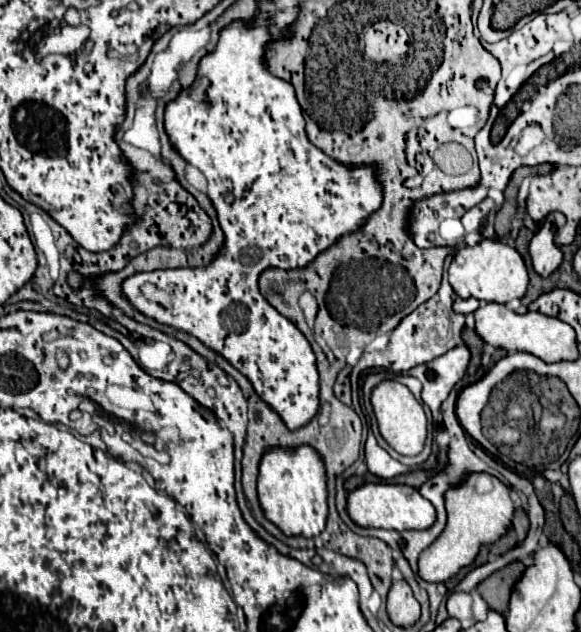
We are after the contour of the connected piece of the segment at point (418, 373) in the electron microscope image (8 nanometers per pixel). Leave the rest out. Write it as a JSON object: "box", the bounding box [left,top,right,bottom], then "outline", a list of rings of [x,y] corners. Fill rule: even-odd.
{"box":[407,345,469,419],"outline":[[[459,345],[447,351],[447,355],[433,359],[431,363],[423,363],[407,371],[409,375],[421,381],[423,385],[421,399],[431,409],[433,419],[439,417],[441,403],[447,399],[453,385],[465,375],[467,365],[469,365],[469,349],[465,345]]]}

